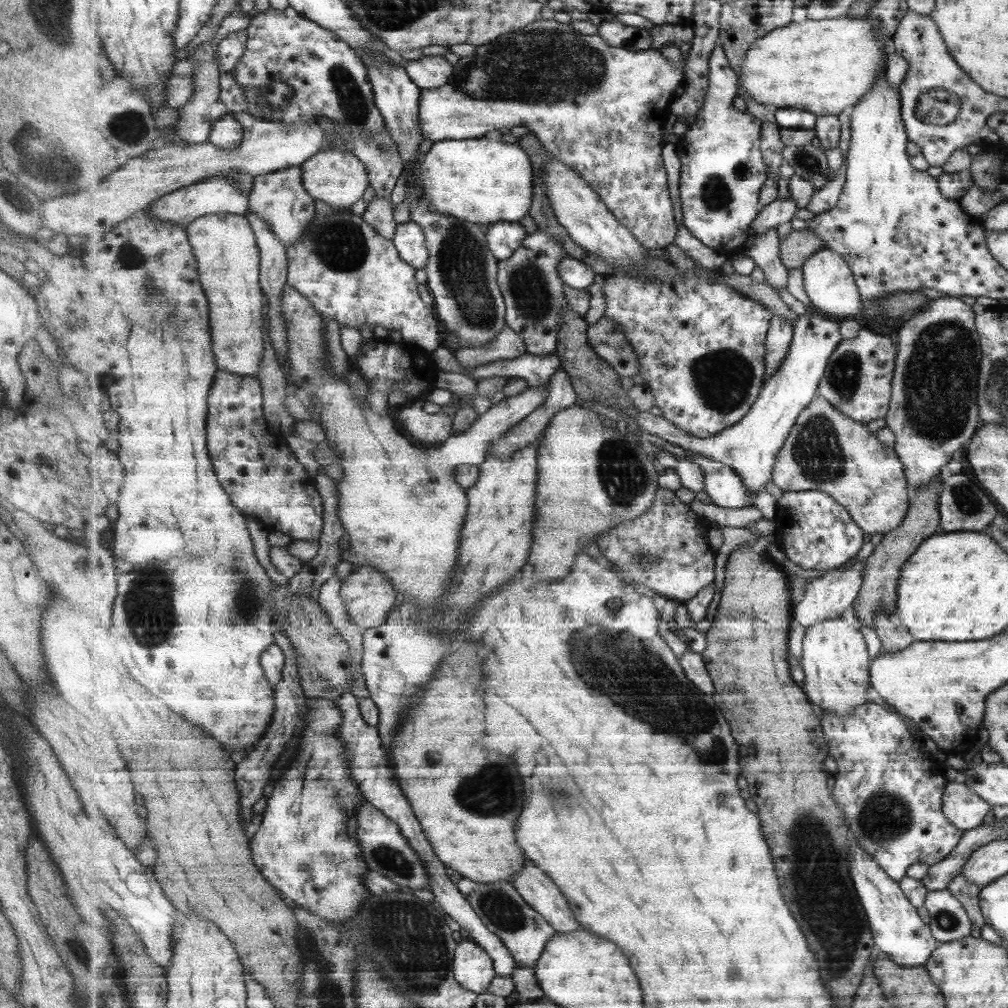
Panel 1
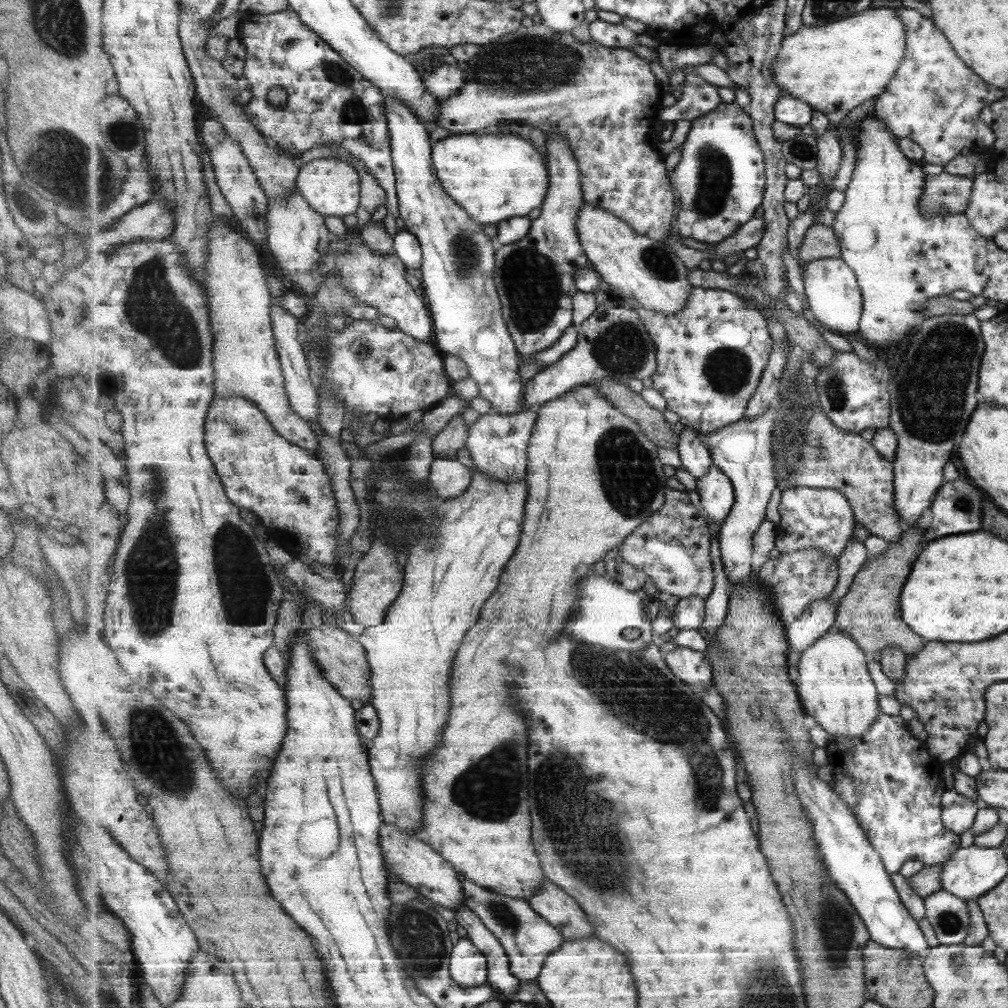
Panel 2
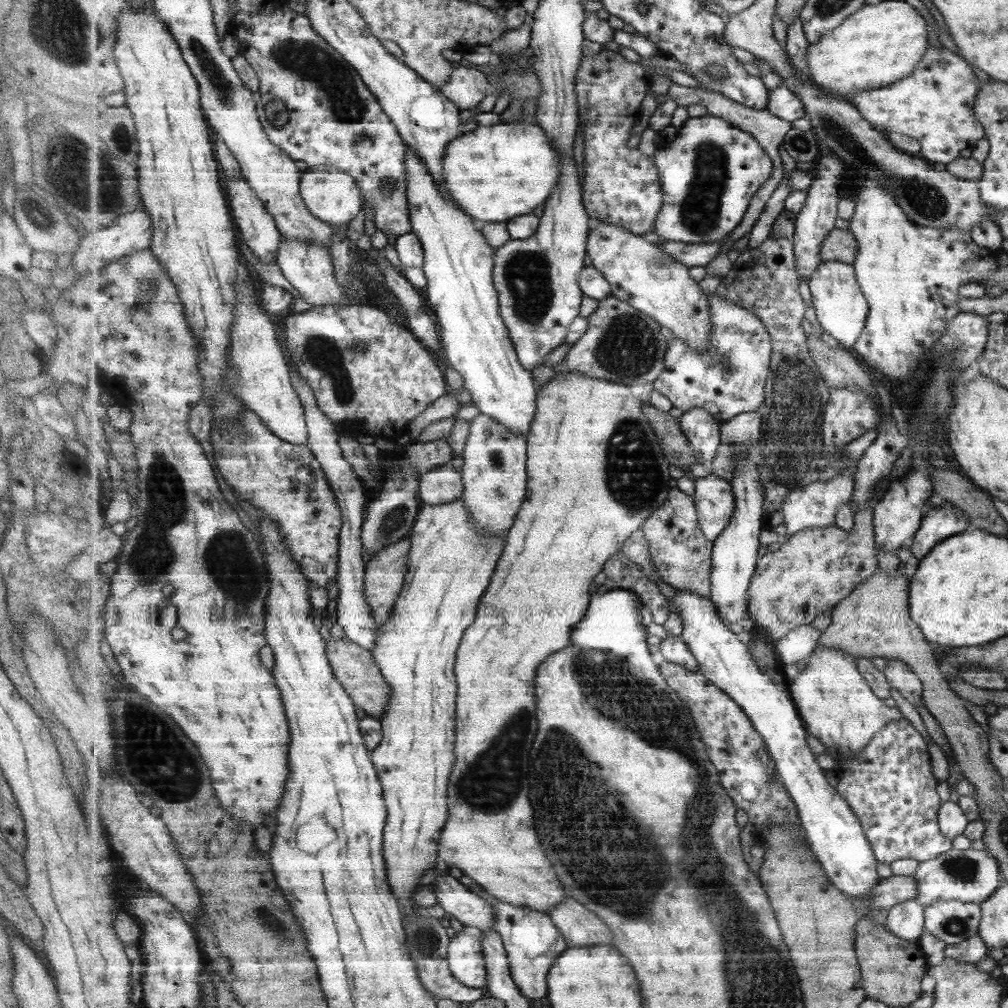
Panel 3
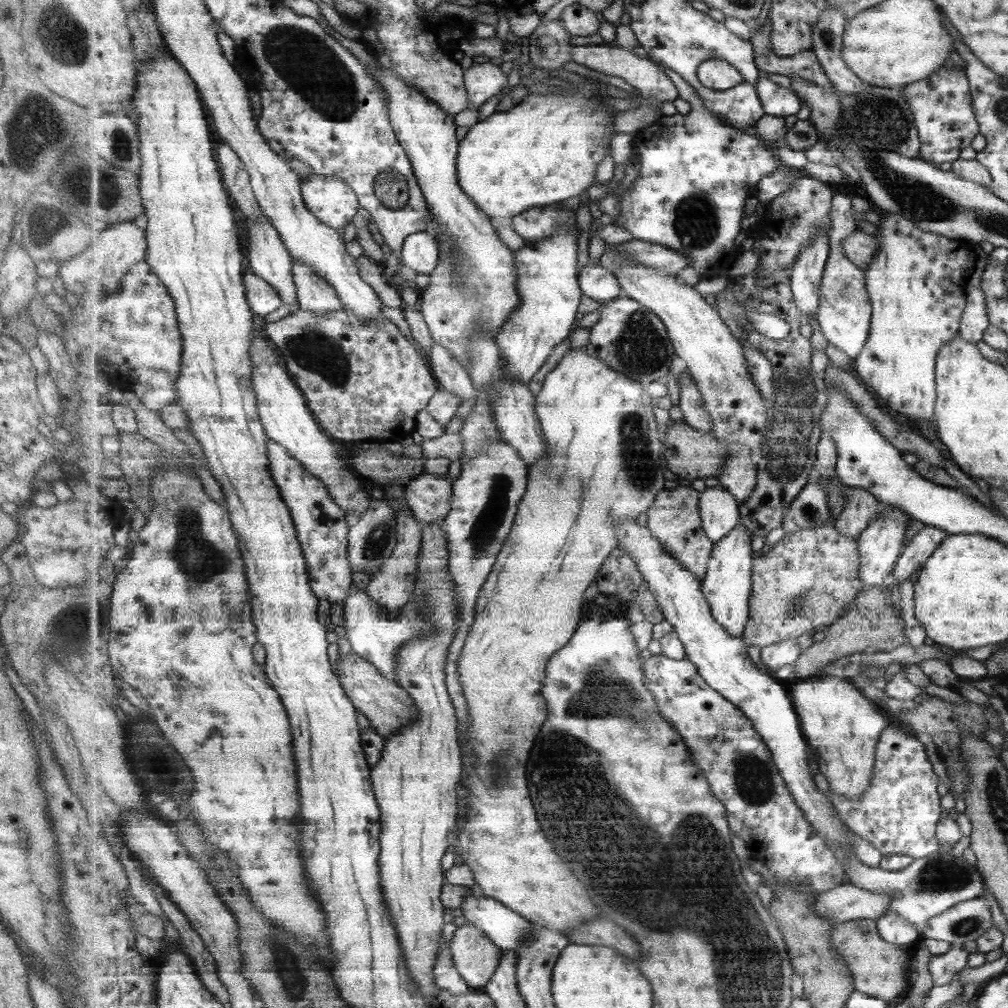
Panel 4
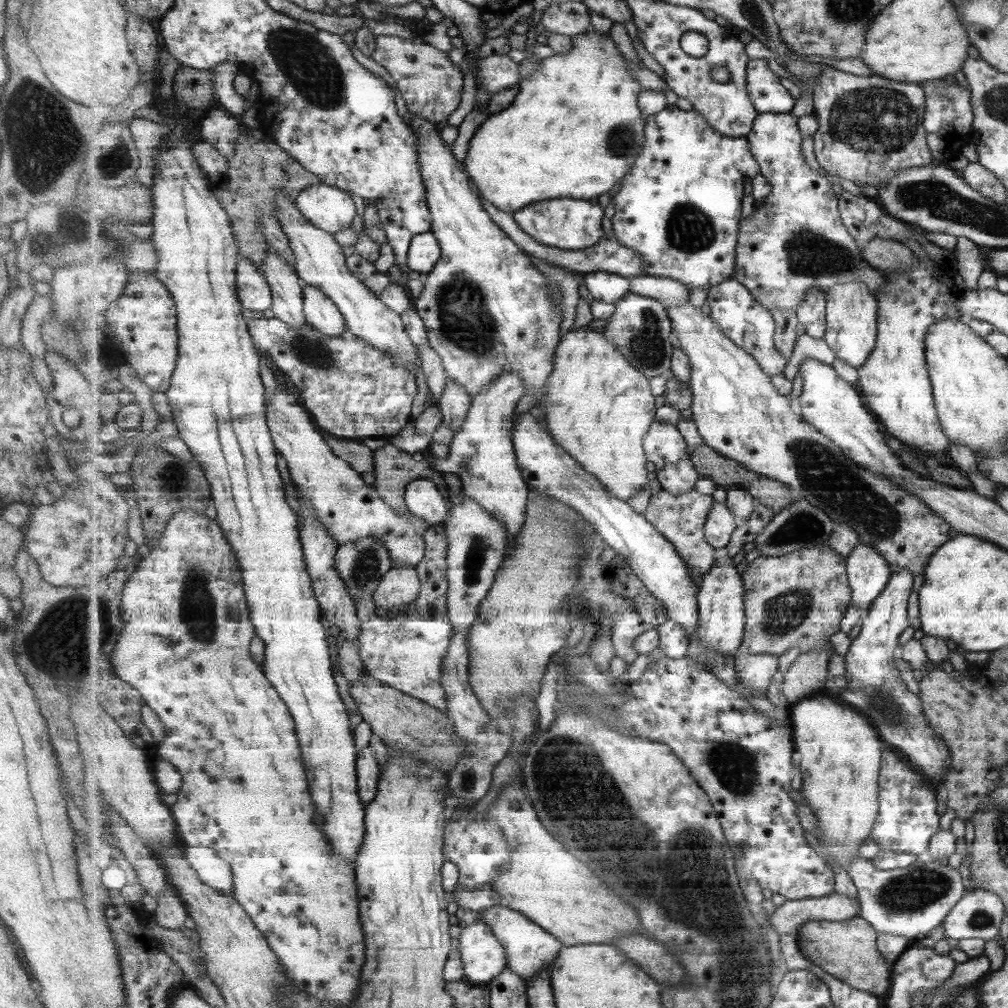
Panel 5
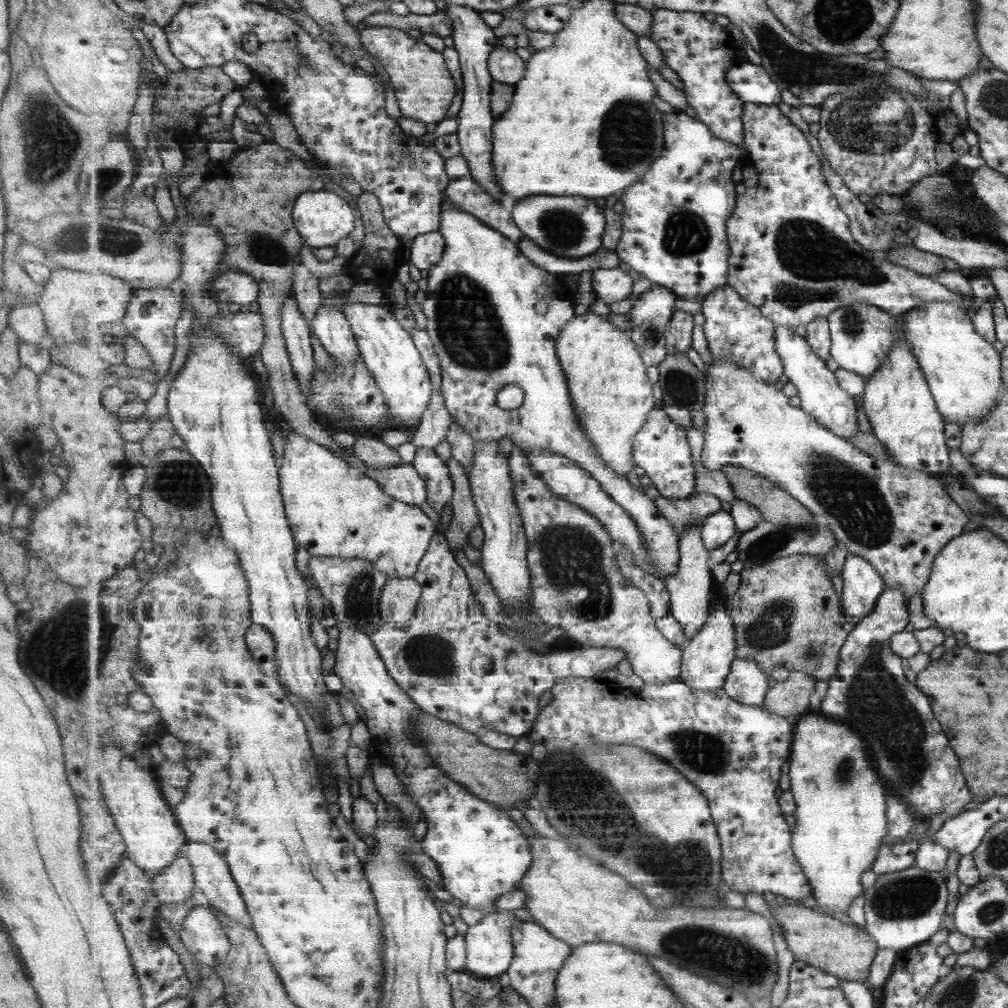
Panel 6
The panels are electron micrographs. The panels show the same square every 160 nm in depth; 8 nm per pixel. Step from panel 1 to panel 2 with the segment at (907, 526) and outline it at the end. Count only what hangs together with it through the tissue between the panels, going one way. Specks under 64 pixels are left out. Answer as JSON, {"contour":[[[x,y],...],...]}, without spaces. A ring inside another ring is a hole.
{"contour":[[[917,526],[904,528],[902,537],[893,542],[885,554],[871,557],[863,565],[847,596],[838,606],[833,630],[848,632],[869,655],[896,646],[906,656],[912,656],[924,645],[921,637],[904,623],[900,615],[900,592],[922,547],[924,530],[913,535],[915,528]]]}

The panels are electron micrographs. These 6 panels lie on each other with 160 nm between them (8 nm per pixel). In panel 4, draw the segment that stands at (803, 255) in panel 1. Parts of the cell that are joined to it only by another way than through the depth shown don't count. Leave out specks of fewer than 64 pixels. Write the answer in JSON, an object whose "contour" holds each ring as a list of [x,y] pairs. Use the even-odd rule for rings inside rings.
{"contour":[[[856,231],[853,234],[847,234],[843,248],[849,260],[867,272],[881,249],[881,242],[875,235]]]}

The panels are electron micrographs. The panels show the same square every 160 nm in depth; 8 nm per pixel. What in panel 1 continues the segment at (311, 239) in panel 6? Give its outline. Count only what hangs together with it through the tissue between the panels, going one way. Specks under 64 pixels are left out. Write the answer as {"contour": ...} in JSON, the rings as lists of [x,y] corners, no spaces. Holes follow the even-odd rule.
{"contour":[[[324,149],[313,155],[311,159],[302,164],[304,172],[304,187],[317,201],[330,204],[335,211],[349,211],[355,206],[365,190],[369,188],[370,178],[368,169],[361,159],[353,152],[335,151]]]}

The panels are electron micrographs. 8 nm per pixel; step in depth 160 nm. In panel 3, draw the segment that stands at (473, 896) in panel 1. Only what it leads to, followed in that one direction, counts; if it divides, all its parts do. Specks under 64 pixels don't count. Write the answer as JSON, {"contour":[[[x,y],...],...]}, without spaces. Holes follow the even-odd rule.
{"contour":[[[462,876],[462,883],[486,898],[496,912],[495,930],[501,933],[504,945],[506,946],[513,978],[521,993],[530,1000],[543,1000],[547,998],[548,978],[553,964],[568,948],[565,935],[556,927],[556,924],[547,917],[536,914],[533,910],[526,907],[518,907],[514,904],[507,904],[505,901],[497,900],[490,896],[480,884],[477,884],[471,877]]]}

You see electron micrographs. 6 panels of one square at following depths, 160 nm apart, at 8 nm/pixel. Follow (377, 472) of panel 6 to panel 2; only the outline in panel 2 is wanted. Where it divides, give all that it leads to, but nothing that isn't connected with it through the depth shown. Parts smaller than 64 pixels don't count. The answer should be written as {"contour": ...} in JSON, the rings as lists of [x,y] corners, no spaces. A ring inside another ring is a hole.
{"contour":[[[437,458],[432,464],[428,484],[436,492],[439,502],[452,499],[462,494],[472,483],[475,468],[468,468],[462,462],[449,458]]]}

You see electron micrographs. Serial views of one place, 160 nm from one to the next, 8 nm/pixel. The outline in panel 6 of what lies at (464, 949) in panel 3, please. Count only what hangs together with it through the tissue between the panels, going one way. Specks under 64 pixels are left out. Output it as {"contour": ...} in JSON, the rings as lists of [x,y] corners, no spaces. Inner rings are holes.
{"contour":[[[498,910],[496,913],[488,913],[476,925],[471,926],[466,934],[468,944],[466,971],[485,979],[505,977],[516,955],[512,928],[520,922],[511,912]]]}

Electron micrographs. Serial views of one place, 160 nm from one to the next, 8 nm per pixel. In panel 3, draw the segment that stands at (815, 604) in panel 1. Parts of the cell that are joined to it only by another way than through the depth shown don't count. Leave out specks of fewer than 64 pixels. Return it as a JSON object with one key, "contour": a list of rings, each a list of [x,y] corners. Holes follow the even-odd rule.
{"contour":[[[811,623],[791,630],[787,636],[775,643],[776,655],[779,656],[781,664],[797,664],[806,658],[810,659],[818,650],[822,634]]]}

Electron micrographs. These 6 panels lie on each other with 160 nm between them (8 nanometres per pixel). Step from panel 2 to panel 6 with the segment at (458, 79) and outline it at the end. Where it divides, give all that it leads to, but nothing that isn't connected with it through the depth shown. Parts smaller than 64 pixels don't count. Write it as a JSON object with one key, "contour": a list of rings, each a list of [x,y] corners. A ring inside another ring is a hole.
{"contour":[[[496,48],[489,57],[489,68],[495,81],[516,85],[523,80],[526,61],[514,50]]]}

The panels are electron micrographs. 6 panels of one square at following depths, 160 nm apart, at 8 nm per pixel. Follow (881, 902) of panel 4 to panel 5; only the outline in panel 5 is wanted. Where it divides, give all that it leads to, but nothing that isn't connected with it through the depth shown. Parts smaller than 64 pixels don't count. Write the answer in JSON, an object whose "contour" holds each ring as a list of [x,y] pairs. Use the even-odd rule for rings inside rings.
{"contour":[[[833,893],[832,895],[817,898],[808,898],[801,900],[789,900],[778,906],[777,909],[769,916],[768,922],[778,934],[787,934],[794,936],[802,927],[804,922],[808,920],[822,920],[822,921],[839,921],[847,920],[853,917],[860,916],[862,908],[860,907],[859,899],[848,898],[845,895]]]}

